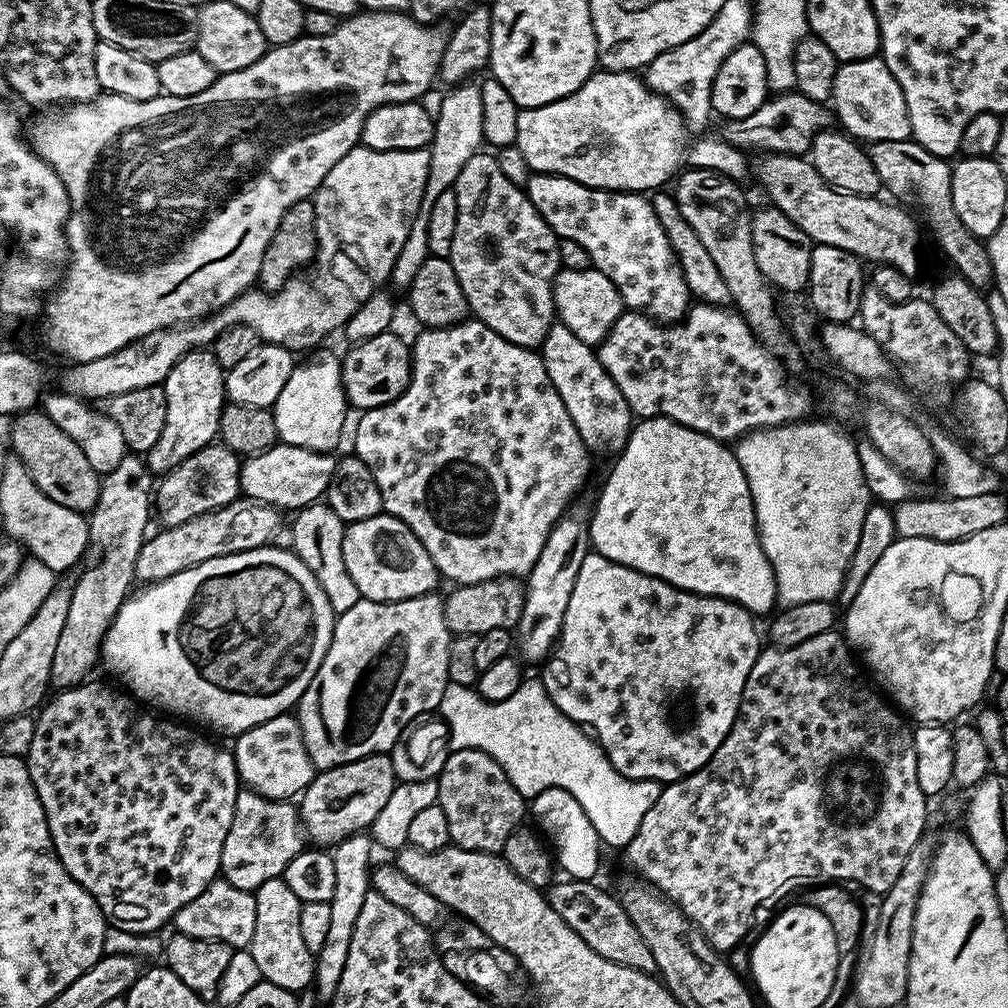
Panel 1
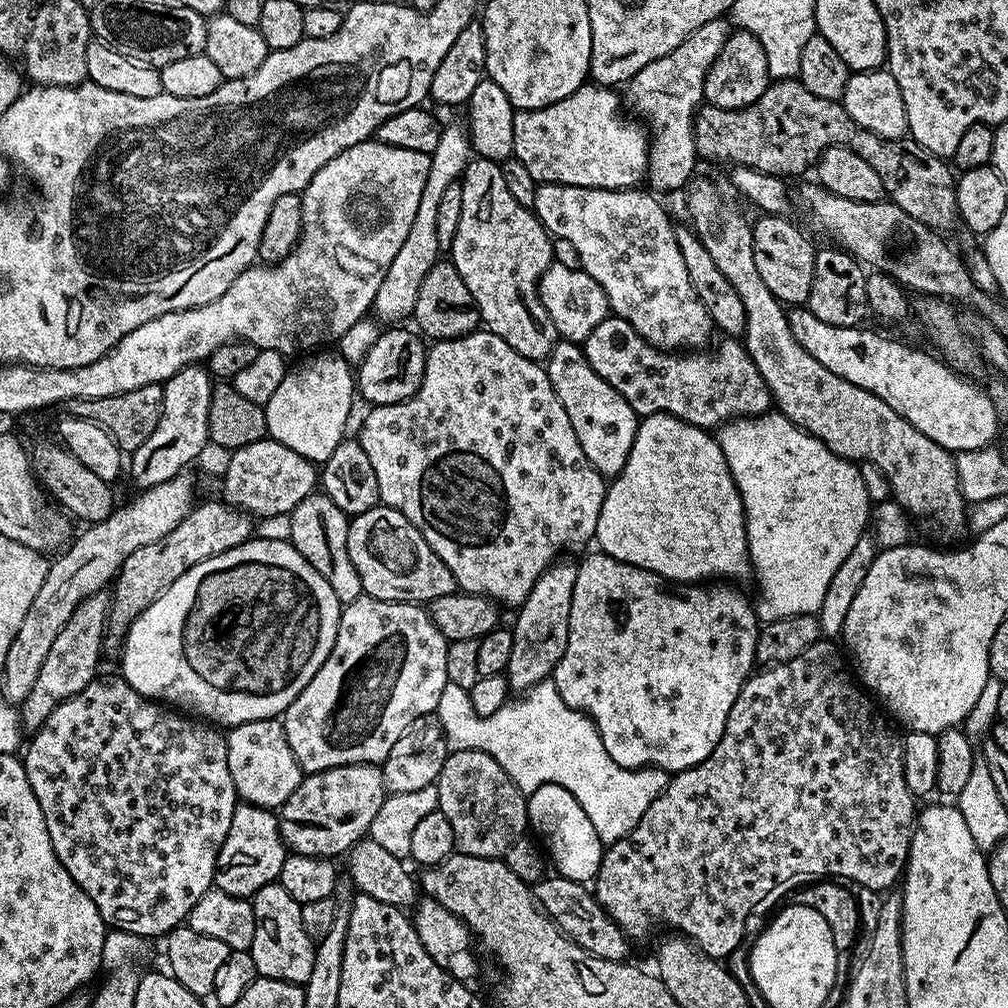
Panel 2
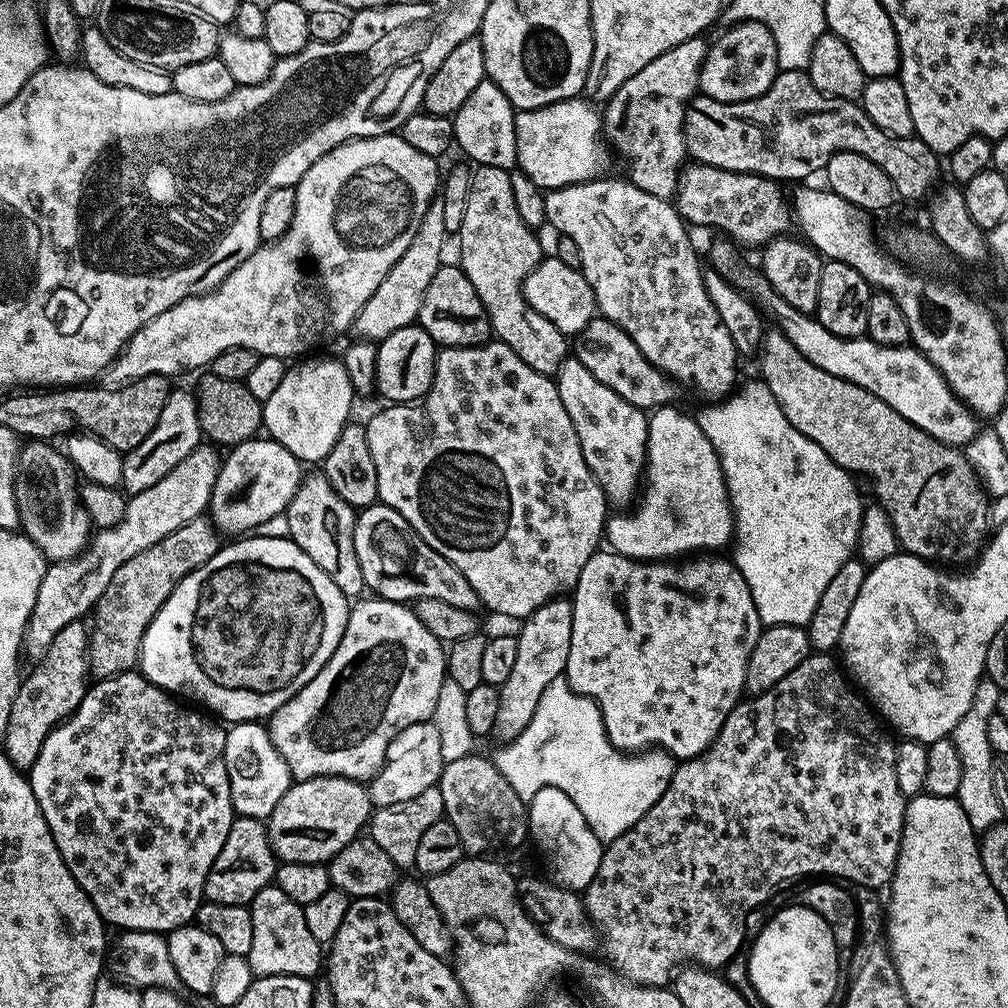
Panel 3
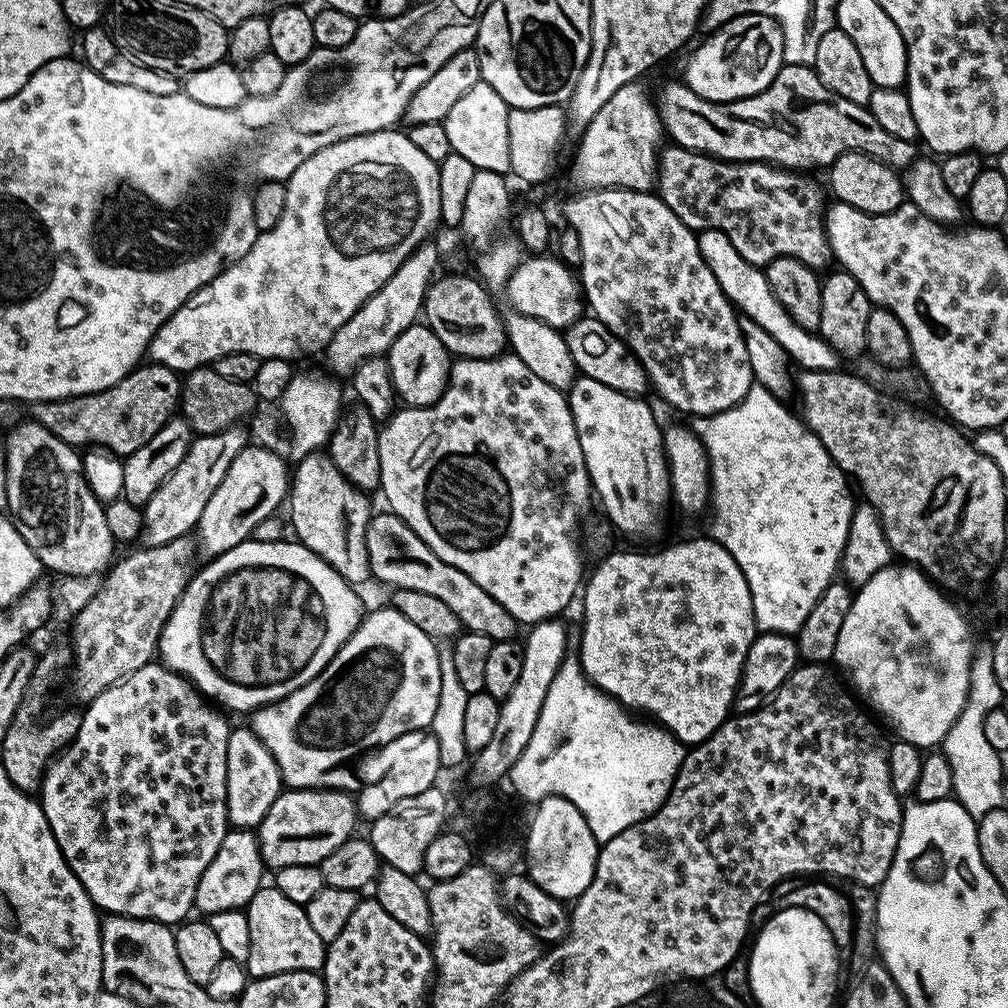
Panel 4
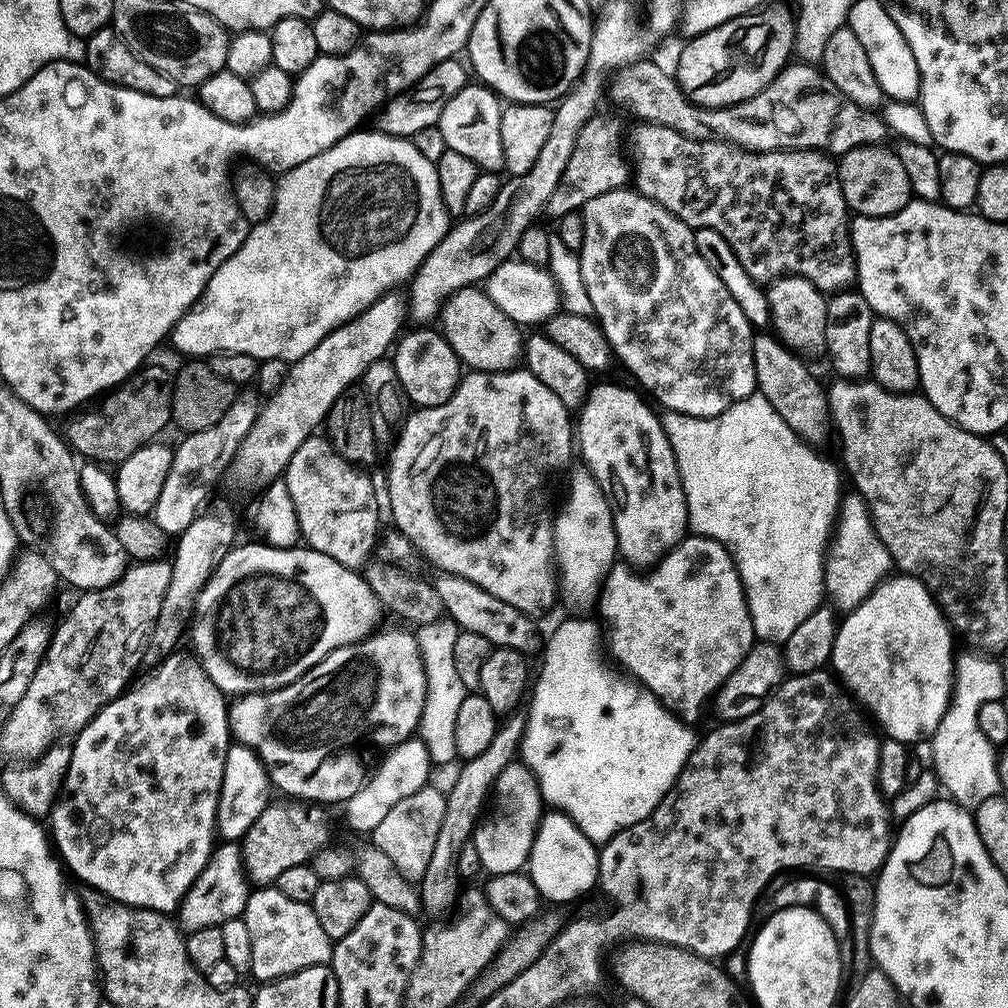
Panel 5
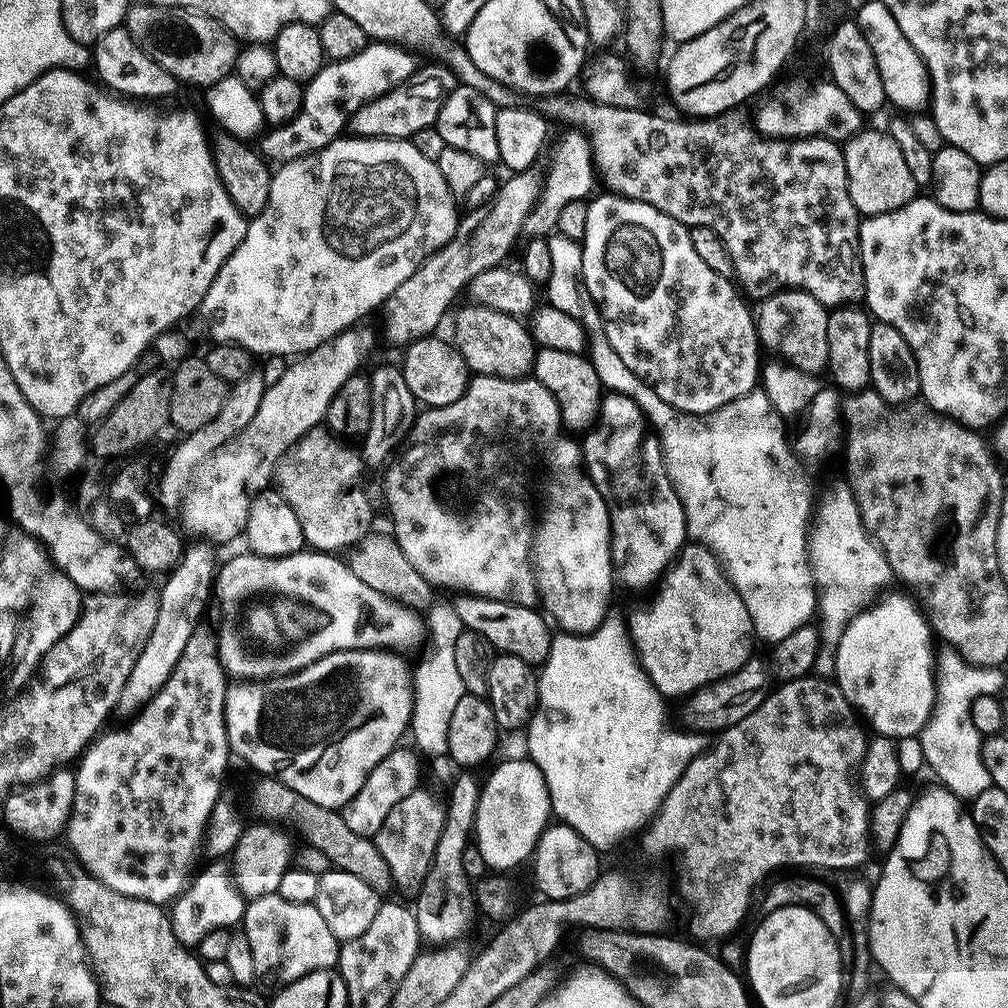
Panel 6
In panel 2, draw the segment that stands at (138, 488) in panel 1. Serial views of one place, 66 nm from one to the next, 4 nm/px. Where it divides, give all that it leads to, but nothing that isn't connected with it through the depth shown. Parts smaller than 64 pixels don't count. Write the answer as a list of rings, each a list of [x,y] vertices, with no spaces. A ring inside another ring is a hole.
[[[107,591],[96,592],[87,596],[82,603],[77,604],[74,614],[66,622],[66,626],[54,638],[38,679],[24,700],[20,702],[19,712],[23,727],[30,732],[43,726],[46,718],[64,700],[77,696],[89,683],[97,677],[100,652],[103,653],[103,640],[107,631],[108,610],[111,604]]]

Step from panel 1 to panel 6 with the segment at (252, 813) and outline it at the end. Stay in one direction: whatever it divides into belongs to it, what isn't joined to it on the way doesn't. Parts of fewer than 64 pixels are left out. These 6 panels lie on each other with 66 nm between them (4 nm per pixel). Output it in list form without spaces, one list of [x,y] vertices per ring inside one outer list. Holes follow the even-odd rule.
[[[224,862],[216,863],[220,864],[210,865],[205,872],[197,871],[191,883],[185,887],[171,905],[172,929],[185,946],[199,945],[200,940],[206,938],[206,934],[219,928],[231,929],[233,926],[239,925],[244,919],[246,897],[237,888],[229,865]]]

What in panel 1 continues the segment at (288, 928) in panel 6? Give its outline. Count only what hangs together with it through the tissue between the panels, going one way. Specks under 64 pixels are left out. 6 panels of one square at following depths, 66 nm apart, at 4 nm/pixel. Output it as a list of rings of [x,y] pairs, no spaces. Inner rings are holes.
[[[283,878],[262,882],[254,895],[258,918],[254,921],[250,951],[261,977],[295,994],[302,993],[303,988],[311,989],[316,979],[316,958],[310,950],[306,950],[302,929],[298,927],[302,901],[296,897],[294,890],[290,890],[290,886],[286,886]]]

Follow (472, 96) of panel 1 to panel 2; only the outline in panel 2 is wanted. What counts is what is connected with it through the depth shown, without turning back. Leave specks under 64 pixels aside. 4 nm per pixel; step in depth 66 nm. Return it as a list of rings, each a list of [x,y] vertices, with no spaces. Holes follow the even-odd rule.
[[[445,123],[438,146],[431,154],[430,174],[426,174],[426,186],[422,190],[422,199],[418,202],[418,210],[414,214],[414,223],[410,225],[410,231],[402,241],[398,254],[394,254],[394,262],[390,262],[390,270],[386,270],[386,278],[382,278],[382,286],[378,286],[378,294],[372,303],[371,311],[377,321],[392,326],[397,322],[407,321],[404,319],[407,316],[409,319],[415,313],[422,278],[426,278],[426,270],[430,270],[430,266],[434,266],[442,256],[438,242],[438,206],[446,195],[446,186],[457,183],[463,177],[473,156],[469,129],[465,125],[463,128],[460,124]]]

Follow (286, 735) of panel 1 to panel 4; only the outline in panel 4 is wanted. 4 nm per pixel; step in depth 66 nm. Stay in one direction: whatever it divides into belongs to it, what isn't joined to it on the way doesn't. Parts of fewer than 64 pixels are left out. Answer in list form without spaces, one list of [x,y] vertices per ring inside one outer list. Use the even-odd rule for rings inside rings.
[[[236,727],[229,731],[227,740],[227,816],[231,827],[259,827],[266,811],[274,804],[283,789],[283,775],[280,767],[264,743],[249,727]]]

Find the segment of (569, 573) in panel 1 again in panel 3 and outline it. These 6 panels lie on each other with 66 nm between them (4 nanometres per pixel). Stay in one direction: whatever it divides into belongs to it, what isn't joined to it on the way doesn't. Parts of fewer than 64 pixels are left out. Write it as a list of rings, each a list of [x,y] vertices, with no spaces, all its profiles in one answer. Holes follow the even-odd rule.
[[[568,598],[548,600],[538,610],[523,617],[520,632],[515,633],[518,642],[518,654],[514,658],[514,667],[510,678],[499,685],[500,705],[496,719],[495,735],[507,742],[518,738],[526,726],[530,726],[530,718],[534,718],[534,710],[538,710],[538,701],[542,699],[546,686],[550,682],[564,676],[566,658],[570,658],[570,634],[572,633],[572,602]]]

